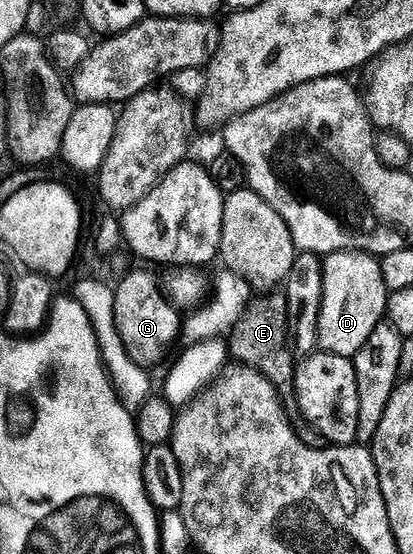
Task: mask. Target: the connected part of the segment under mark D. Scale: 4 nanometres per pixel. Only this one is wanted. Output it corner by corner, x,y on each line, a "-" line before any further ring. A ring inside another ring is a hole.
344,249
323,261
323,299
317,324
317,344
324,352
352,359
371,339
371,331
387,317
390,291
383,283
380,260
372,253

